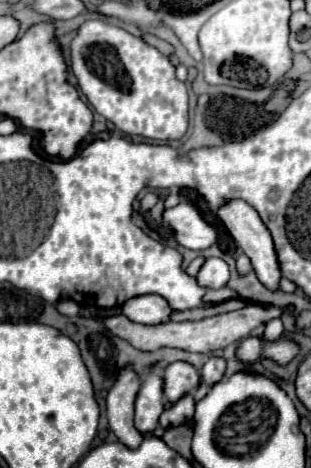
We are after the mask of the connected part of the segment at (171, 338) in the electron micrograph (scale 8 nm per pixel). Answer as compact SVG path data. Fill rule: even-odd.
M251 304L251 306L245 306L245 308L235 310L235 312L203 318L199 322L169 322L169 324L147 326L147 324L133 324L133 320L119 314L119 316L103 318L101 324L105 324L105 328L109 328L109 332L113 332L115 336L121 336L123 340L129 340L129 344L133 344L137 350L143 350L143 352L153 352L153 350L169 346L169 348L181 348L181 350L189 350L189 352L209 354L209 352L223 350L225 346L247 338L257 326L261 326L261 324L273 320L273 318L279 318L281 314L283 314L281 308Z

